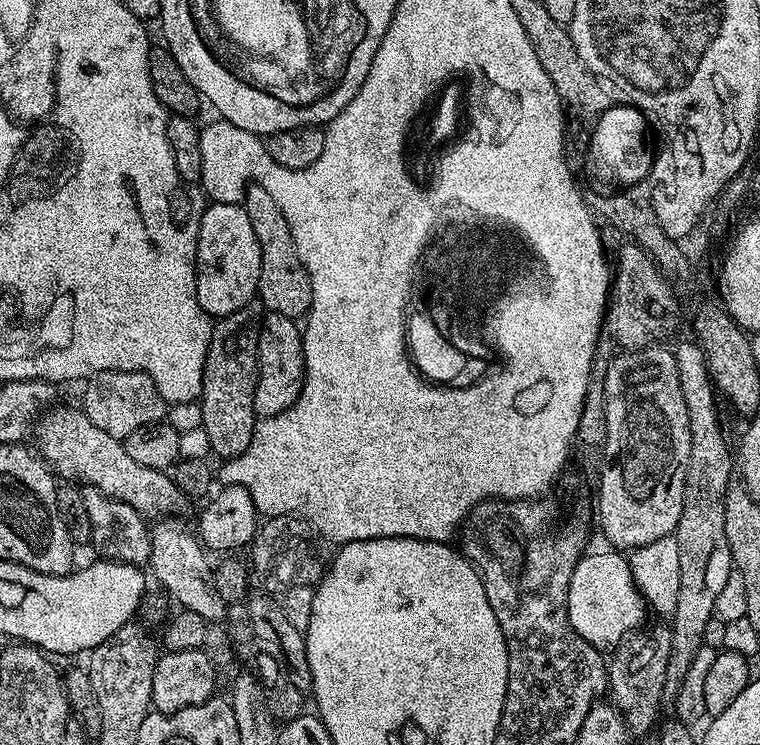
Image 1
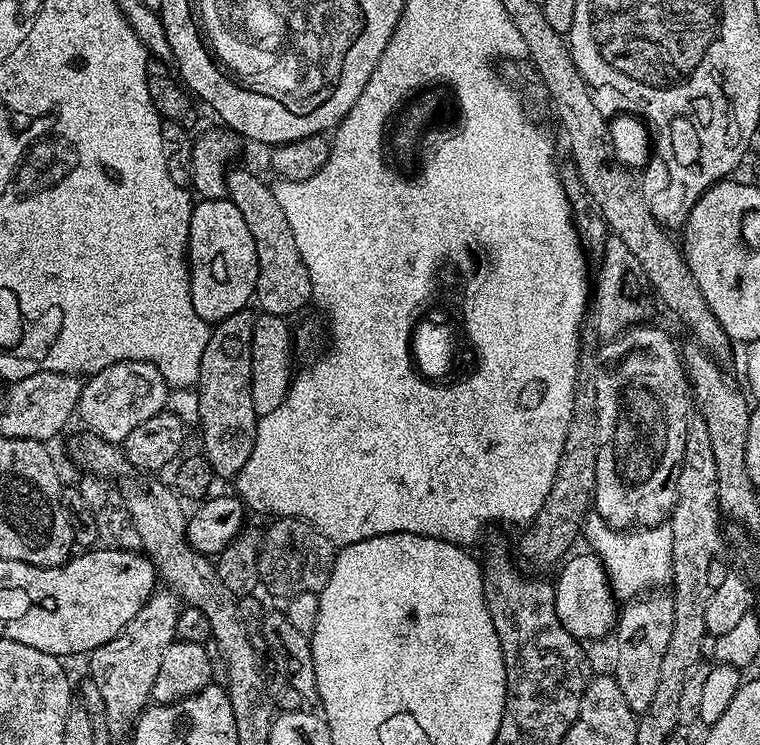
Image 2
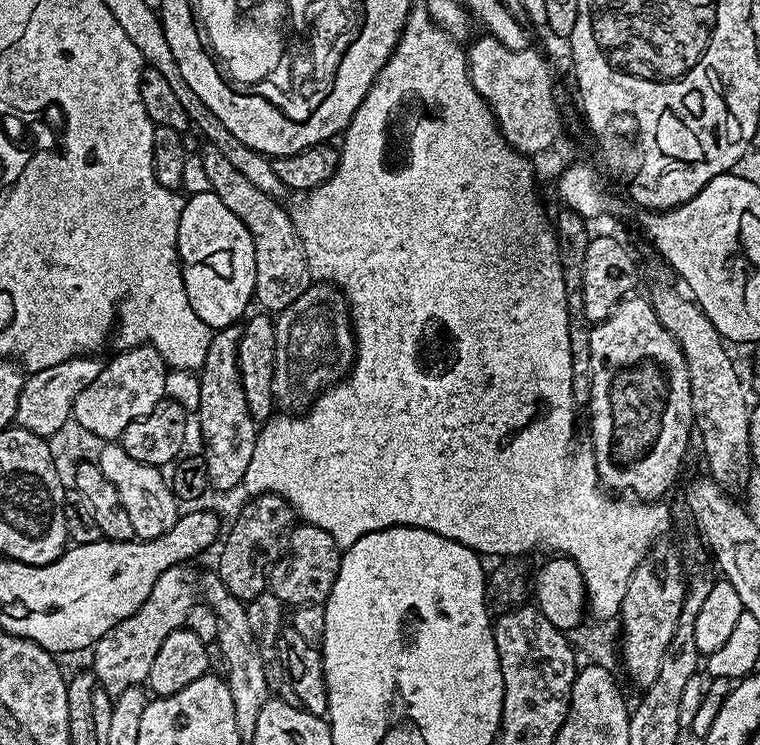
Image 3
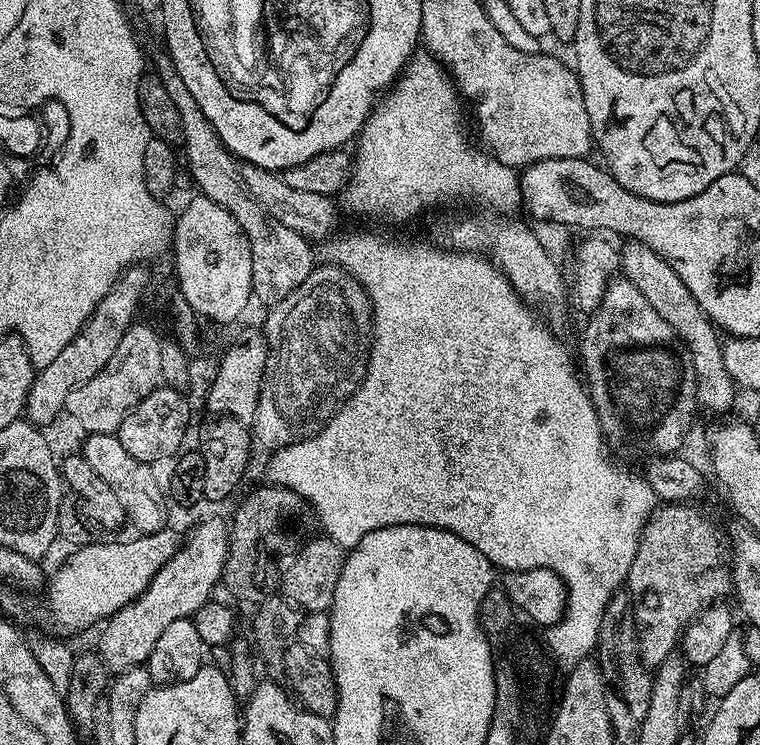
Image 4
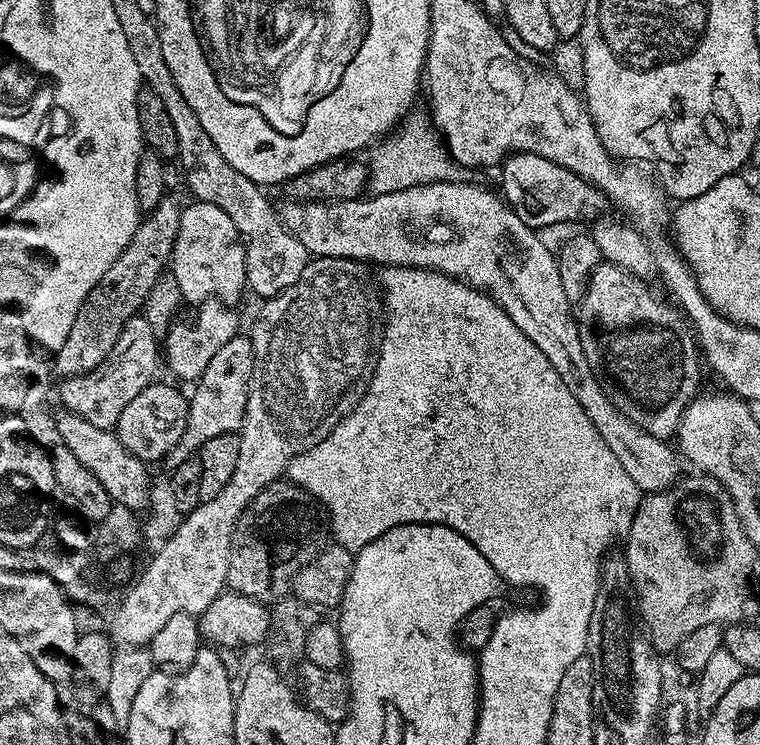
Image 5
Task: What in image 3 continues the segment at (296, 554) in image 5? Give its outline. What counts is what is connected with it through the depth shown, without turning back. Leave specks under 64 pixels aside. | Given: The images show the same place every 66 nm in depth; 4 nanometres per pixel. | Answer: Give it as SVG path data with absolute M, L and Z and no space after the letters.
M258 496L251 501L236 516L236 521L232 524L232 529L227 529L223 537L222 545L224 549L220 552L220 568L218 575L226 590L234 594L241 602L255 601L258 596L262 595L268 588L268 573L272 567L274 557L281 551L282 537L293 527L294 513L292 507L280 496Z

